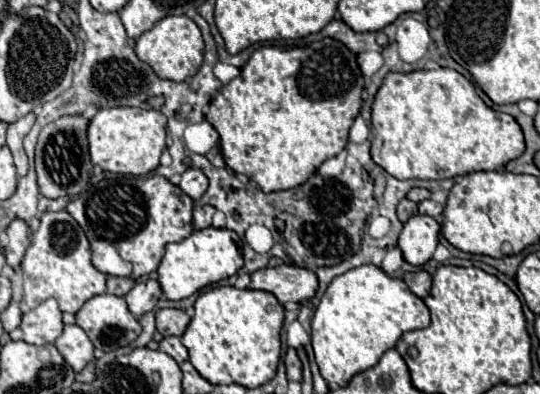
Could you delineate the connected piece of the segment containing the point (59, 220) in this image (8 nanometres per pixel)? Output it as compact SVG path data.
M46 211L40 217L40 227L32 233L32 243L24 253L20 269L24 273L24 305L34 309L38 303L54 297L60 311L76 313L88 299L106 291L106 275L90 263L90 243L80 225L68 211Z

